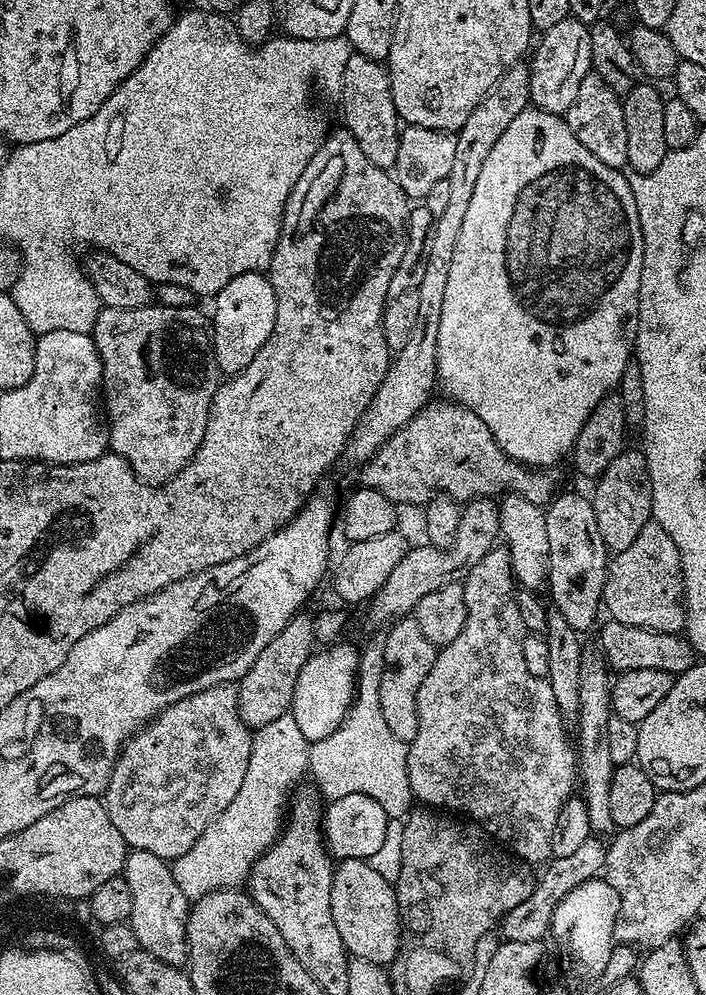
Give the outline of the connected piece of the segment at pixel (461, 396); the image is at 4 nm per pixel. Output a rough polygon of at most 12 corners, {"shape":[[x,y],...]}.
{"shape":[[529,106],[438,326],[443,395],[552,470],[636,347],[627,175]]}

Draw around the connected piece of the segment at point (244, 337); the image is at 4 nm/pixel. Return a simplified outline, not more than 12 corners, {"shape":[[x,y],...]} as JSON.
{"shape":[[262,272],[216,293],[210,323],[216,364],[238,375],[266,346],[278,318]]}

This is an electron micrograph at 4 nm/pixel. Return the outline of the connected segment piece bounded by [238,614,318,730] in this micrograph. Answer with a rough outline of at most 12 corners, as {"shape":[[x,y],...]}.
{"shape":[[298,615],[238,682],[240,716],[257,730],[290,712],[317,644]]}

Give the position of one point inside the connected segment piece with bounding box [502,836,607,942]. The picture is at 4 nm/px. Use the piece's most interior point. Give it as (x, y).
(531, 920)

